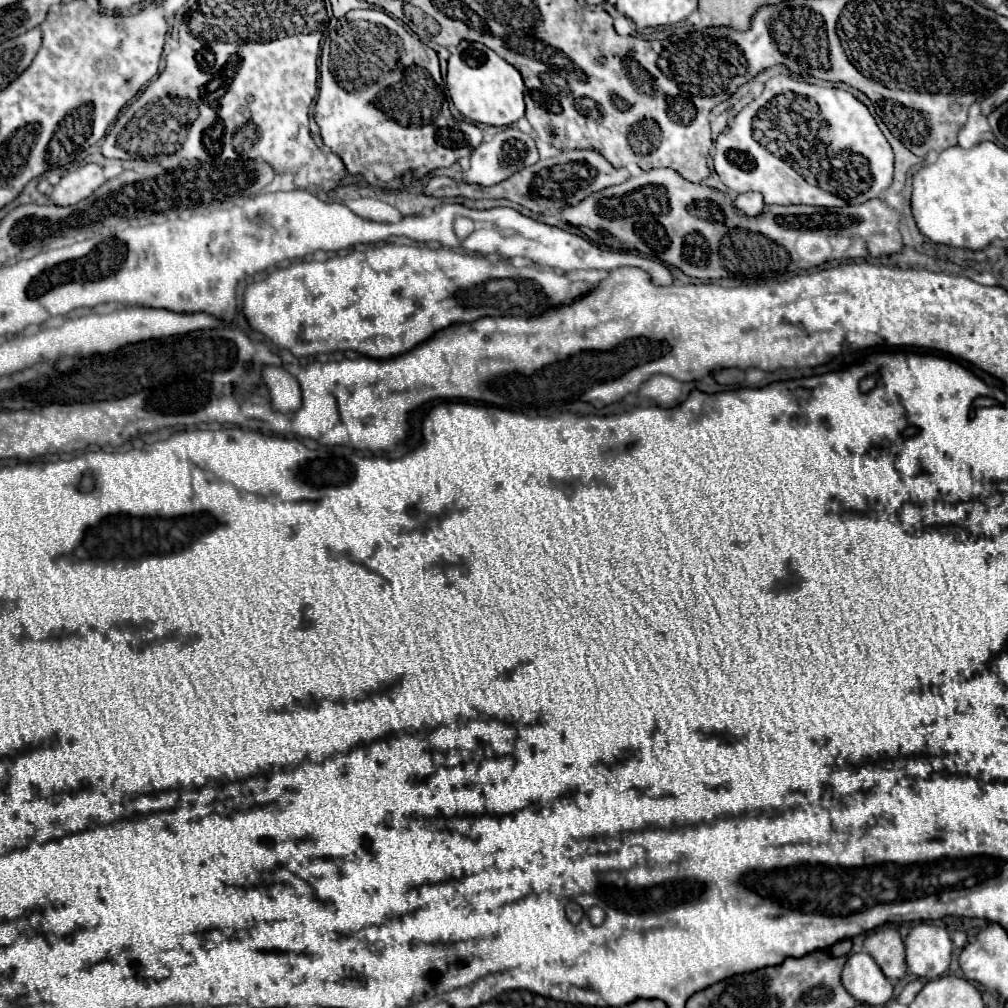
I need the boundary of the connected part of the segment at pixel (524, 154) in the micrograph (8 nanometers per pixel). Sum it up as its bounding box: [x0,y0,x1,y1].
[461,129,539,187]

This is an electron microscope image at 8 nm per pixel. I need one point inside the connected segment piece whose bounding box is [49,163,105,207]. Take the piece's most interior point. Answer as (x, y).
(74, 187)

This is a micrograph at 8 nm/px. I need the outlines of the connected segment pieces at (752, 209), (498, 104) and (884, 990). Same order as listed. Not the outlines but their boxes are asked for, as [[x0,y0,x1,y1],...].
[[735,191,763,215],[447,41,525,127],[843,951,893,1005]]

